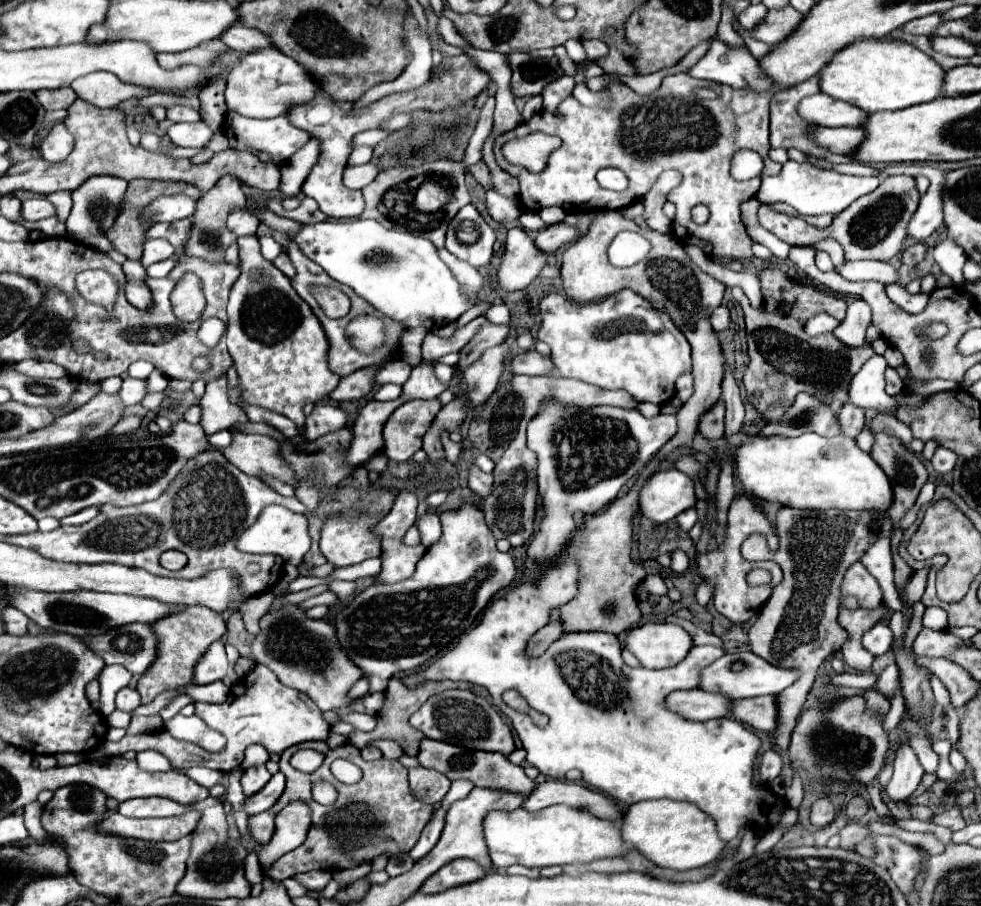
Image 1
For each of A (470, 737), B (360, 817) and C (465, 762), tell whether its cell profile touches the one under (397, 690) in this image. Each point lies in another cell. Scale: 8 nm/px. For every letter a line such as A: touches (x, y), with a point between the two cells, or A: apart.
A: touches (423, 703)
B: touches (354, 745)
C: touches (419, 746)

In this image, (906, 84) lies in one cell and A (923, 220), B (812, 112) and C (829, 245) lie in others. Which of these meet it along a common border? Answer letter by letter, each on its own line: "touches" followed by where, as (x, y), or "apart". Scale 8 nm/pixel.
A: apart
B: touches (846, 101)
C: apart

